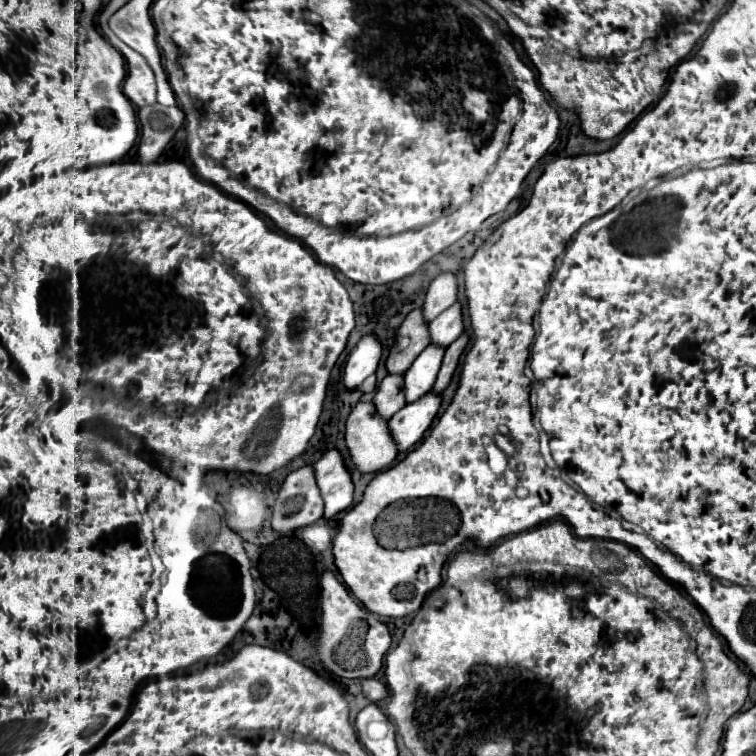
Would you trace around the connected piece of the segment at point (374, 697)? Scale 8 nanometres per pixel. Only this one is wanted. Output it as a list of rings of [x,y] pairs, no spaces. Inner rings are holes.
[[[375,678],[363,680],[363,682],[361,682],[361,690],[363,690],[365,698],[369,698],[371,702],[379,702],[379,700],[383,700],[383,698],[387,696],[385,684],[381,684],[381,682],[375,680]]]

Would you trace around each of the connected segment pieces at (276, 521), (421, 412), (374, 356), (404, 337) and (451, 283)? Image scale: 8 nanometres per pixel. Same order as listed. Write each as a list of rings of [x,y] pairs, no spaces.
[[[311,466],[289,472],[271,510],[271,528],[275,532],[293,532],[321,518],[321,494],[313,482]]]
[[[427,392],[423,398],[403,406],[395,416],[389,418],[387,426],[399,454],[407,452],[413,444],[417,444],[423,438],[425,430],[431,426],[439,410],[439,404],[441,396]]]
[[[373,334],[363,336],[345,362],[345,368],[343,368],[345,390],[347,392],[357,390],[367,376],[375,374],[379,358],[381,358],[381,342]]]
[[[421,310],[407,314],[403,324],[395,332],[395,344],[389,350],[385,368],[389,374],[405,374],[415,358],[429,346],[427,324],[421,322]]]
[[[451,272],[439,274],[427,294],[425,294],[425,302],[423,302],[423,320],[431,322],[435,320],[443,310],[447,310],[451,304],[457,302],[457,278]]]

